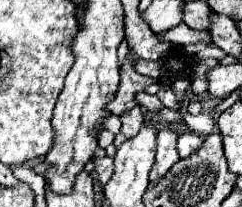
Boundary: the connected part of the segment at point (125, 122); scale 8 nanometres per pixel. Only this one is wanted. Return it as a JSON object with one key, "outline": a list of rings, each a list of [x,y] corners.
{"outline":[[[136,105],[136,107],[132,107],[130,111],[122,113],[122,115],[120,115],[120,121],[122,121],[122,133],[124,133],[126,137],[134,137],[134,135],[140,131],[140,125],[144,123],[144,115],[142,115],[140,107]]]}

